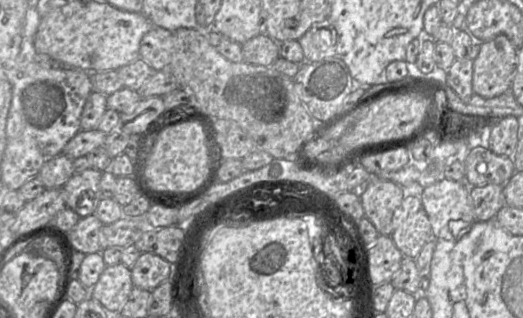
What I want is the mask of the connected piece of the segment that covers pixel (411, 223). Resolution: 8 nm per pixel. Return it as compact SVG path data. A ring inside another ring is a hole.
M406 195L392 217L390 235L405 257L416 258L423 246L433 239L428 216L419 196Z

